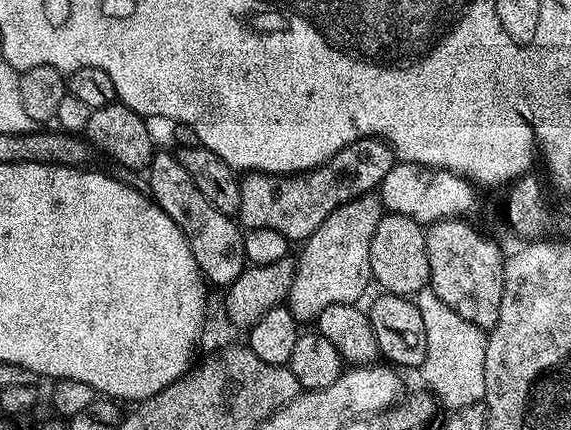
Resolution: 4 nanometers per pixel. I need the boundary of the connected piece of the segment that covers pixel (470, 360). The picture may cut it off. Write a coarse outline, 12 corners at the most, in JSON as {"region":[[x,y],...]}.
{"region":[[430,287],[420,374],[450,411],[485,395],[485,332]]}

